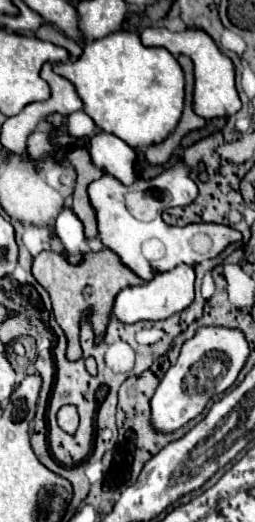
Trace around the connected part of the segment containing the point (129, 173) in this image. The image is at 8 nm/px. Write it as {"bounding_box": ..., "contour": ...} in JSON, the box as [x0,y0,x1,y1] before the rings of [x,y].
{"bounding_box":[90,132,136,186],"contour":[[[100,132],[90,140],[90,156],[96,166],[102,166],[108,174],[118,178],[122,184],[130,186],[136,180],[134,160],[136,152],[120,138]]]}

